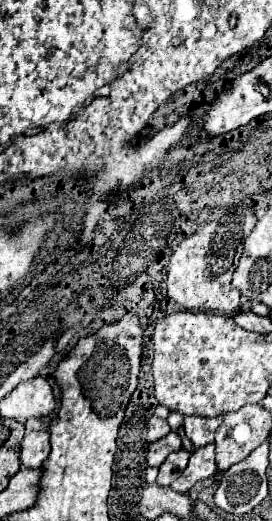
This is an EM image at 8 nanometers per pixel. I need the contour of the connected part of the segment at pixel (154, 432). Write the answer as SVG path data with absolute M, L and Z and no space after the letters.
M154 414L148 416L146 426L148 426L148 434L146 434L146 440L148 440L148 442L154 442L154 440L158 440L160 436L166 436L166 434L170 432L168 422L162 420L162 418L158 418L158 416L154 416Z

